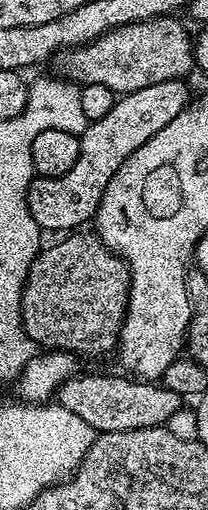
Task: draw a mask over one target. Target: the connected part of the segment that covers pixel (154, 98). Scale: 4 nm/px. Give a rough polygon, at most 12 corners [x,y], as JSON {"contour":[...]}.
{"contour":[[184,80],[118,96],[80,134],[67,175],[34,176],[42,231],[96,218],[111,175],[191,94]]}

